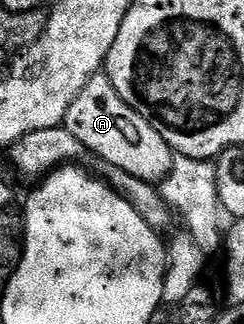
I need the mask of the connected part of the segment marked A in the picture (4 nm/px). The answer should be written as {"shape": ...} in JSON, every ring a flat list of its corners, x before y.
{"shape":[[99,73,83,85,83,93,75,97,71,109,67,109,65,122,66,131,79,141,86,152,98,155,102,164,123,169,123,173,131,173,131,177,139,177,143,181,160,185,171,173,175,152,172,147,159,137,158,131,115,93,109,76]]}

